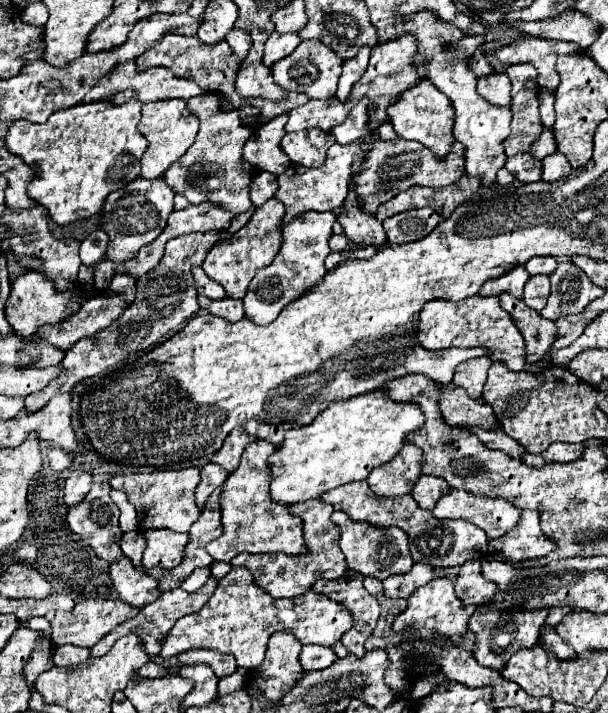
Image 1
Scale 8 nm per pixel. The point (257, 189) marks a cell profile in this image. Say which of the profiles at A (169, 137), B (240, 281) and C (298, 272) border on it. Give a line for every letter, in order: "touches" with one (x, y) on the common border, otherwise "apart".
A: apart
B: touches (264, 203)
C: apart

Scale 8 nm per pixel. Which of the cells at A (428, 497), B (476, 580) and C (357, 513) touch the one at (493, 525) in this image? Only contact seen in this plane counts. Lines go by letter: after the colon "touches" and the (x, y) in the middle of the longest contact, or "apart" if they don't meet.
A: touches (440, 499)
B: apart
C: touches (461, 519)

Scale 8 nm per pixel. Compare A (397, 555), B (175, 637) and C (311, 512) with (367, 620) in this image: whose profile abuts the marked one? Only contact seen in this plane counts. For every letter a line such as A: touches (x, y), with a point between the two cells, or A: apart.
A: touches (358, 572)
B: touches (338, 603)
C: touches (328, 579)

